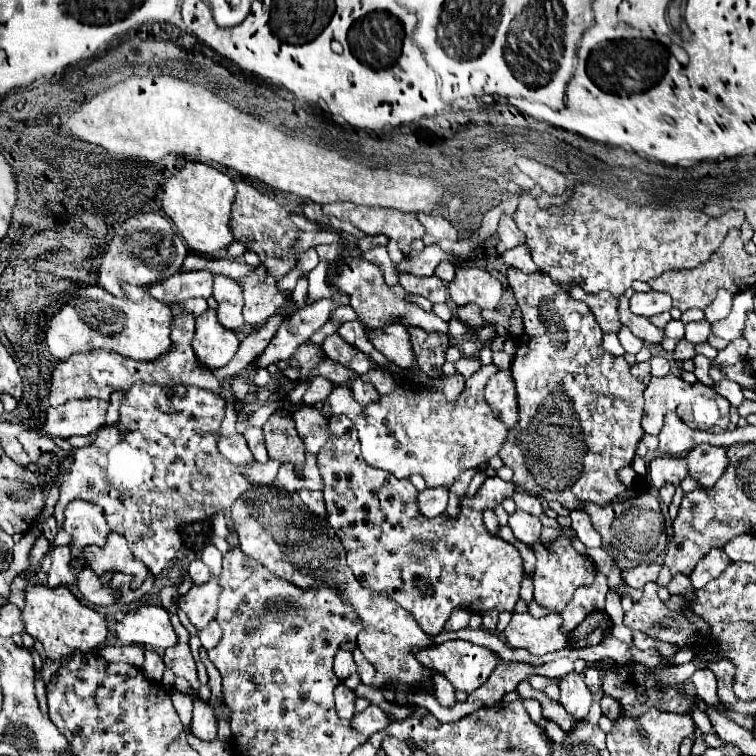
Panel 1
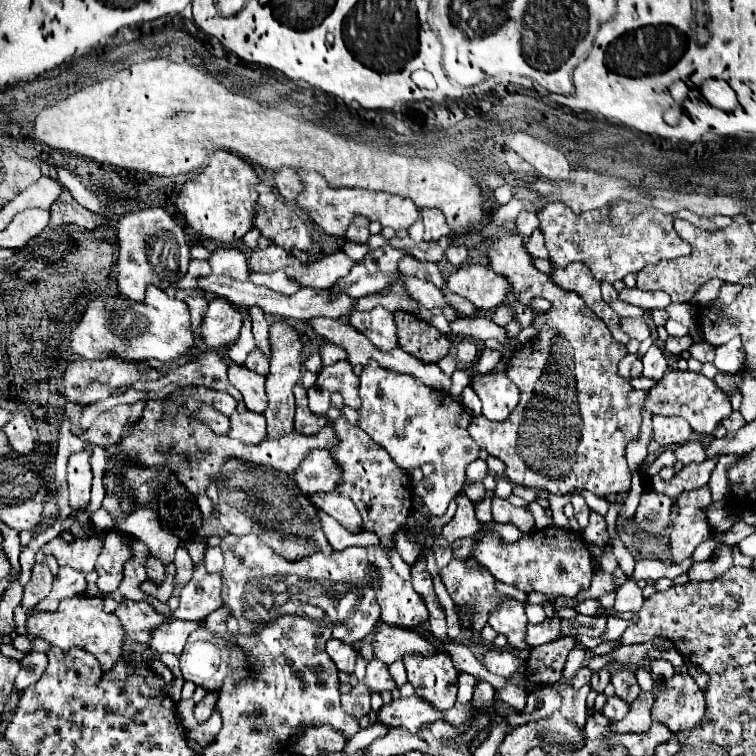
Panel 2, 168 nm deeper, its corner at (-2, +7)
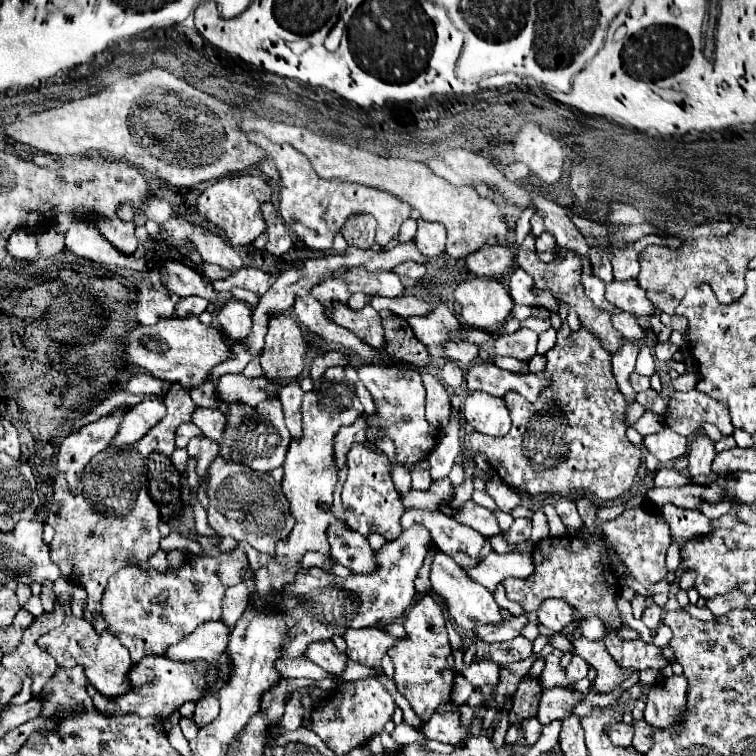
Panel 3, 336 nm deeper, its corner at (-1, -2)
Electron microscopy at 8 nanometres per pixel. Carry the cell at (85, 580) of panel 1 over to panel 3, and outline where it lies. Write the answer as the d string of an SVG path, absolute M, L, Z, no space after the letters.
M55 608L51 614L43 614L35 618L33 624L23 632L23 640L17 646L17 650L13 654L4 654L2 665L5 668L33 678L31 698L39 698L45 682L57 670L55 660L51 660L51 656L37 646L37 638L53 630L53 626L61 626L63 620L65 620L65 612L61 608Z

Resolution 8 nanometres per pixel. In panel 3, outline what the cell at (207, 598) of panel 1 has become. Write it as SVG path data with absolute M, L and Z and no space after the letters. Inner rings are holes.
M189 554L185 564L177 570L155 572L153 568L127 566L109 578L103 592L103 616L109 624L109 632L115 634L121 644L129 650L133 664L143 656L163 656L169 646L191 634L199 624L221 620L221 600L227 586L217 576L219 558L207 554ZM155 588L169 592L163 604L155 604Z

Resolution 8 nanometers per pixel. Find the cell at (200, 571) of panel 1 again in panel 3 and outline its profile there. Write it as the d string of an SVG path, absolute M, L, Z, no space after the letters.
M239 548L239 552L235 550L235 552L221 554L221 564L223 564L223 572L219 572L219 576L223 576L223 582L227 586L243 582L245 572L251 568L249 560L247 560L247 554L241 548Z

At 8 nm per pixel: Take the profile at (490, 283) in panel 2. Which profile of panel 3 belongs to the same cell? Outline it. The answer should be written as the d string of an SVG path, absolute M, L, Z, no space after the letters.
M473 278L457 286L455 300L461 302L461 320L469 328L489 330L509 320L513 300L509 290L495 278Z

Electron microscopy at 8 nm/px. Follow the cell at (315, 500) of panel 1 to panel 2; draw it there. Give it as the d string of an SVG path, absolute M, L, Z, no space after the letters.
M332 491L332 493L314 493L314 495L308 495L308 499L318 509L322 509L330 517L334 517L348 531L352 531L352 533L360 531L360 513L356 511L354 503L346 495Z

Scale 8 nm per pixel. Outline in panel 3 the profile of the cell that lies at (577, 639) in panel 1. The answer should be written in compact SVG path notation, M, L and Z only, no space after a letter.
M525 676L513 696L513 704L509 710L509 722L511 724L519 724L527 718L533 718L537 712L537 704L539 704L539 696L541 696L541 686L537 678L529 678Z

